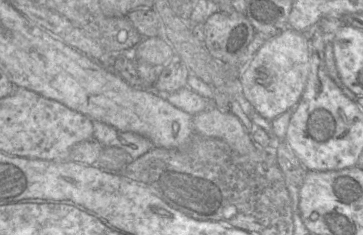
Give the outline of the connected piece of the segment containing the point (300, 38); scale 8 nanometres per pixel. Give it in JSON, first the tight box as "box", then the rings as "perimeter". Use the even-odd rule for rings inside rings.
{"box":[240,27,309,121],"perimeter":[[[286,27],[258,50],[240,77],[240,83],[243,94],[253,109],[263,118],[272,121],[297,106],[304,92],[309,71],[309,34]]]}

